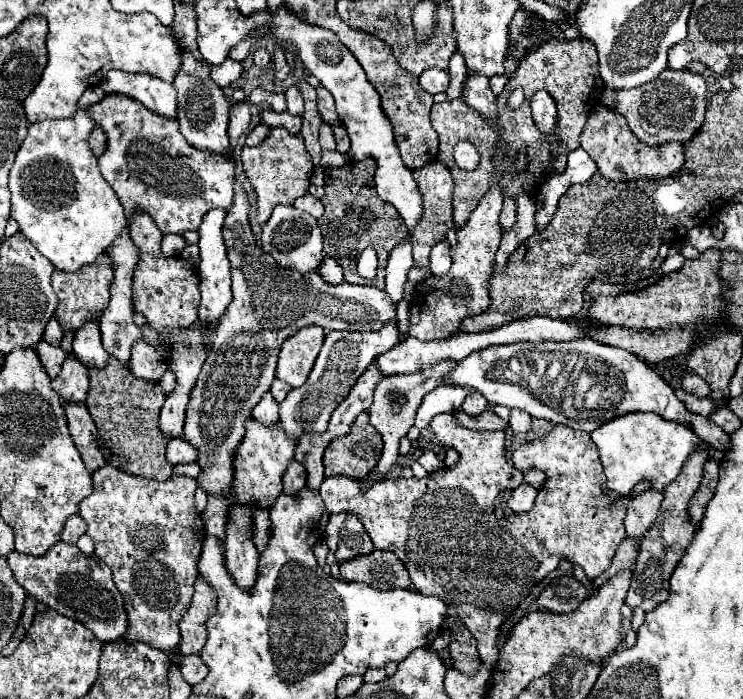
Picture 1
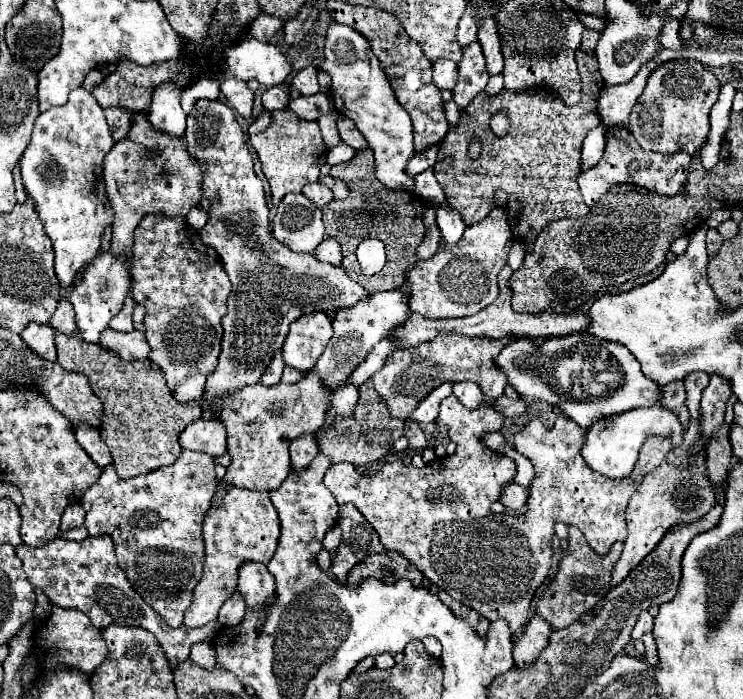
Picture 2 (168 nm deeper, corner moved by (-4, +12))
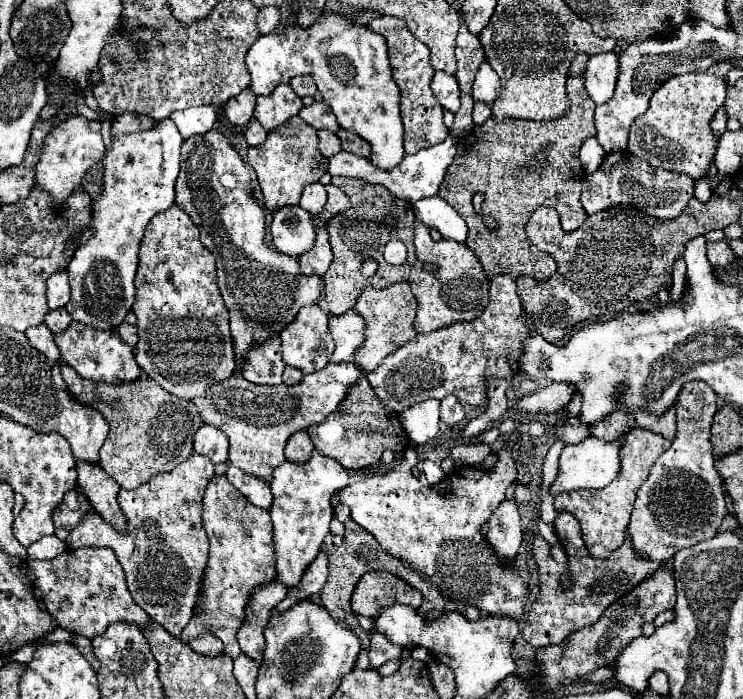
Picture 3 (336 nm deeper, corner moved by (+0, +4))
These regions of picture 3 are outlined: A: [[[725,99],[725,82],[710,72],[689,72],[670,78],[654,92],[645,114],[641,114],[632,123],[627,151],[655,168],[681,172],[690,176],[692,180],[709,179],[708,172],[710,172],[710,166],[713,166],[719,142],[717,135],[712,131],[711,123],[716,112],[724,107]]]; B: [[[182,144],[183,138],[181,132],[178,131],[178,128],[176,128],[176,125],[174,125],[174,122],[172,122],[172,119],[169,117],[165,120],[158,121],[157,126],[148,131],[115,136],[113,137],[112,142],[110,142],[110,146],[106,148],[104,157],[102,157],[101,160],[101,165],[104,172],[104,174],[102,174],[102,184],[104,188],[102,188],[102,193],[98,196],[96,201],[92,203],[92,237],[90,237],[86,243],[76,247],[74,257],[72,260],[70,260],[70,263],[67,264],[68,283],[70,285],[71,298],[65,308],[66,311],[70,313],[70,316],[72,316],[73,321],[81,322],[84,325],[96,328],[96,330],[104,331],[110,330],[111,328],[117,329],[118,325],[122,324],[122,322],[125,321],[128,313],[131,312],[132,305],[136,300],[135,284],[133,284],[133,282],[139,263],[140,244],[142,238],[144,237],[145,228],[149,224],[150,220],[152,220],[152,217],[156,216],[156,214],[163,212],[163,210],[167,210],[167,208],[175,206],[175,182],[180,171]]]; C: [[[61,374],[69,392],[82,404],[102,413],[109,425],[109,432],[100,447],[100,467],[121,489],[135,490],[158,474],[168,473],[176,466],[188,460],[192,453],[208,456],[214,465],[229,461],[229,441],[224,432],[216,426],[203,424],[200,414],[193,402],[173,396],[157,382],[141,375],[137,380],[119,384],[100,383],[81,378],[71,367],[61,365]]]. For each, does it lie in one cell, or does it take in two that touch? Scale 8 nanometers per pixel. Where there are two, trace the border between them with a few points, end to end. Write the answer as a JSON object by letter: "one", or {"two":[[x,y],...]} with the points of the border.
{"A":"one","B":"one","C":{"two":[[203,424],[193,436],[192,449],[194,452]]}}

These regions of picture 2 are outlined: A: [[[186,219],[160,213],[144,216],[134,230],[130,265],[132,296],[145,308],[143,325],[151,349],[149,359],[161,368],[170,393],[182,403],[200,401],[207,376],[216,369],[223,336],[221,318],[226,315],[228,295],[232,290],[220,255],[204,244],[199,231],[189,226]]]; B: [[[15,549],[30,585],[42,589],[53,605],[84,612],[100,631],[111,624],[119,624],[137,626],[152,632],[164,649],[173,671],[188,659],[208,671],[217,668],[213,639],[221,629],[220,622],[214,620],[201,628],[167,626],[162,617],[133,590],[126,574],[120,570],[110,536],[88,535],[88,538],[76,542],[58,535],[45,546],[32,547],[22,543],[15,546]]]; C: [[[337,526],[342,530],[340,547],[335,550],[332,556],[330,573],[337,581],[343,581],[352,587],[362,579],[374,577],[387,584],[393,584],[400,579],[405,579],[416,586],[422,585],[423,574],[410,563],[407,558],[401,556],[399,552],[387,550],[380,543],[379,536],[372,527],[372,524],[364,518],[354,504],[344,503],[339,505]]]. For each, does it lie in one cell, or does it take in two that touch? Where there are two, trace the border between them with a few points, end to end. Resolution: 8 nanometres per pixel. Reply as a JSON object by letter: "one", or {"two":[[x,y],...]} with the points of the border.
{"A":"one","B":{"two":[[212,641],[195,642],[189,649],[189,658]]},"C":{"two":[[387,550],[371,553],[360,560],[347,573],[346,581]]}}

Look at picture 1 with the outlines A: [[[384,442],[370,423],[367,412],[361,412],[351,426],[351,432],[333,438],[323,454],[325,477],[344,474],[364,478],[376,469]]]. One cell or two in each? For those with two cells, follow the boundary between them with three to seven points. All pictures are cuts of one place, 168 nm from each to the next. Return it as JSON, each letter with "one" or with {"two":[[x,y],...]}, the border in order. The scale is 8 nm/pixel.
{"A":"one"}

